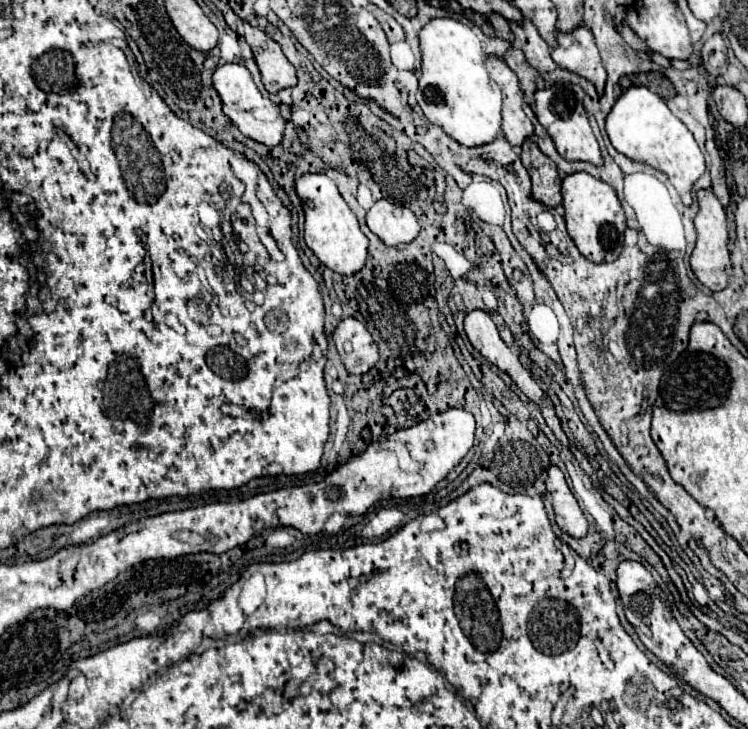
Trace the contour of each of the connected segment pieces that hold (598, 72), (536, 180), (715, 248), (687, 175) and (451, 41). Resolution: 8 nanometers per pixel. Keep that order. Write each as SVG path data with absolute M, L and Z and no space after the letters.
M579 26L569 34L559 32L557 34L559 46L553 50L551 58L561 66L561 70L569 70L573 74L579 74L593 82L597 94L603 94L605 88L605 68L601 66L599 50L593 42L593 34Z
M531 138L521 146L521 160L533 182L533 198L547 208L561 206L561 178L555 162L547 158Z
M697 190L697 200L699 200L699 214L695 216L697 246L691 254L691 270L695 278L711 292L721 292L731 276L731 260L727 250L727 216L711 190Z
M631 86L615 102L613 110L607 116L607 136L613 148L623 156L633 158L635 162L645 162L667 174L667 178L679 192L683 204L691 204L691 188L705 172L705 158L693 134L675 114L671 114L665 100L661 100L645 86Z
M433 18L421 28L419 40L423 66L417 102L427 120L467 148L493 142L501 134L501 90L485 70L479 38L463 22Z

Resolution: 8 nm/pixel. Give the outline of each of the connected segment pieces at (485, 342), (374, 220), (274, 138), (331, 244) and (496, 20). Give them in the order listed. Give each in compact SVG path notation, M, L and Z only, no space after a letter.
M471 310L471 312L465 316L465 332L467 332L467 338L469 338L469 342L473 344L473 348L479 350L481 356L487 358L491 364L495 364L499 370L507 372L507 374L511 376L511 380L517 384L517 388L519 388L529 400L533 400L533 402L541 408L543 418L547 420L547 426L553 430L553 434L565 434L565 432L561 430L561 422L559 422L559 418L557 418L557 414L555 414L553 404L547 402L545 392L543 392L543 390L537 386L537 382L531 378L529 370L525 370L525 368L521 366L517 354L513 354L513 350L507 348L507 344L501 340L501 336L499 336L499 332L497 332L497 326L495 326L495 322L491 320L491 316L489 316L487 312L483 312L483 310Z
M377 200L367 210L367 226L387 246L409 244L419 234L419 222L415 214L399 204Z
M223 64L217 66L213 72L213 88L217 90L221 104L223 104L223 114L239 128L239 132L259 144L265 146L277 146L283 138L283 128L285 120L281 118L279 106L273 104L269 98L263 98L259 88L253 82L251 72L243 64Z
M305 174L295 182L295 192L305 212L305 244L331 270L351 276L359 272L367 258L367 236L361 232L355 214L341 198L335 182L325 174Z
M489 14L489 22L493 24L495 34L497 34L499 38L503 38L503 40L507 40L507 42L513 42L513 32L511 32L511 28L509 28L509 22L507 22L503 16L499 16L499 14Z

